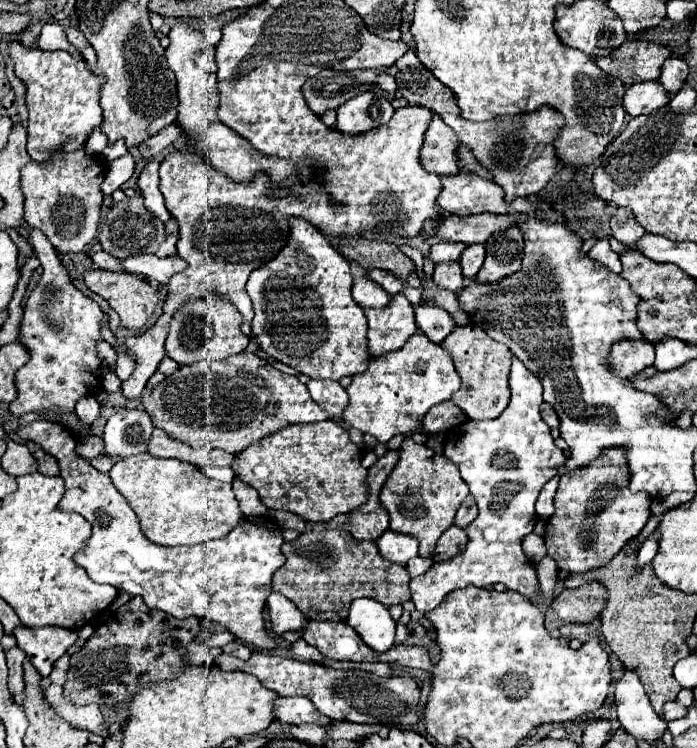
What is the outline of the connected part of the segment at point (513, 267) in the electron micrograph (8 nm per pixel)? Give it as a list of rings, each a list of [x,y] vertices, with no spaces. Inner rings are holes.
[[[520,234],[520,242],[512,242],[512,240],[500,242],[496,238],[490,238],[484,244],[484,248],[486,248],[486,260],[480,272],[476,274],[478,282],[496,282],[520,268],[520,260],[524,254],[522,234]]]

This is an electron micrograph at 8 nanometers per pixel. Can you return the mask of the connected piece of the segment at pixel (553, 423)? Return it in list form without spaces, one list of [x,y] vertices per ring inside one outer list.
[[[542,402],[540,414],[542,414],[542,420],[544,420],[550,428],[558,428],[558,426],[560,426],[560,420],[558,420],[558,416],[556,416],[556,412],[554,412],[554,408],[552,408],[550,404]]]

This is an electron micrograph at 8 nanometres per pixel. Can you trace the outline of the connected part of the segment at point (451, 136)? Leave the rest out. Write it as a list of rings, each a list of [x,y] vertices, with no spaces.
[[[434,116],[426,138],[424,148],[420,150],[420,162],[428,172],[434,174],[456,174],[458,172],[458,136],[448,128],[440,116]]]

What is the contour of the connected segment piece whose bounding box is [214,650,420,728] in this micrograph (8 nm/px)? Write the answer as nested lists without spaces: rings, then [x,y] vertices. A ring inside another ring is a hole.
[[[254,650],[250,660],[238,660],[234,656],[222,653],[214,664],[223,670],[240,670],[256,676],[266,688],[278,692],[280,696],[304,696],[312,700],[312,704],[332,720],[348,720],[358,724],[380,724],[380,726],[414,726],[418,724],[418,684],[412,678],[380,678],[362,670],[332,670],[318,662],[298,662],[284,660],[275,656]],[[270,676],[270,678],[268,678]]]

